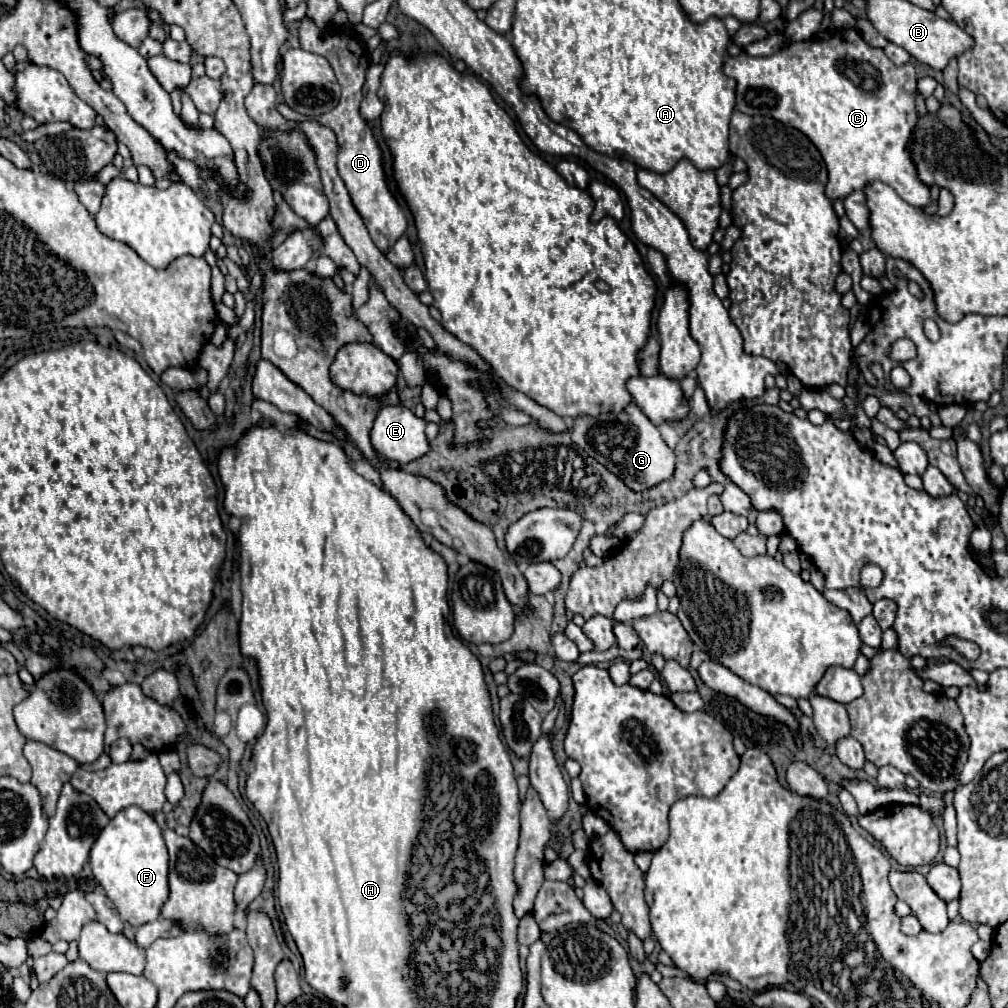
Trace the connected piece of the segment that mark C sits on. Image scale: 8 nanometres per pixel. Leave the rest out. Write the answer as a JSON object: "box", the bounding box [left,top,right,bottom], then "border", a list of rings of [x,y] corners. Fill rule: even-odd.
{"box":[724,28,932,208],"border":[[[854,28],[836,30],[830,38],[810,38],[802,42],[788,42],[782,50],[770,56],[750,56],[740,52],[738,56],[728,56],[724,60],[724,74],[738,82],[736,86],[736,108],[742,114],[772,116],[782,124],[790,124],[806,134],[812,144],[820,150],[822,160],[828,170],[826,196],[838,200],[852,190],[862,190],[868,182],[880,180],[896,190],[896,194],[912,206],[924,208],[932,202],[930,188],[918,180],[914,172],[914,162],[906,144],[910,144],[910,132],[918,122],[918,112],[914,106],[916,92],[916,72],[914,66],[896,66],[888,60],[882,48],[872,48]]]}

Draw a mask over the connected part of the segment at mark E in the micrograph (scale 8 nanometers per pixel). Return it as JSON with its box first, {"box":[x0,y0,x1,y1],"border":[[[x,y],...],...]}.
{"box":[370,406,430,464],"border":[[[382,406],[370,430],[372,448],[398,464],[418,460],[430,450],[424,428],[426,422],[406,406]]]}

